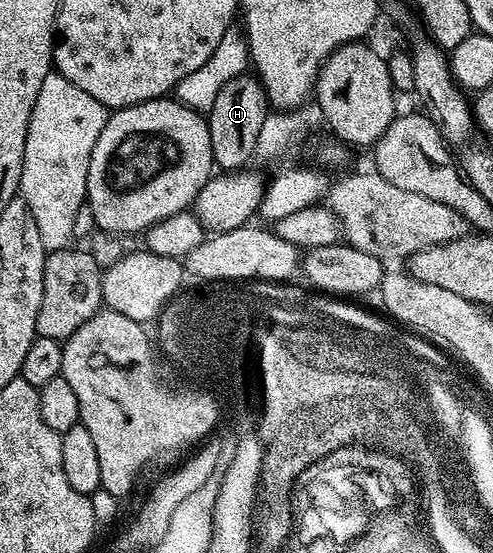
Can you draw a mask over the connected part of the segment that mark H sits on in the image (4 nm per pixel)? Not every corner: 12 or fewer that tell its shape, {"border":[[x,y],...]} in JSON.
{"border":[[254,73],[217,92],[205,117],[211,161],[242,170],[268,113]]}

